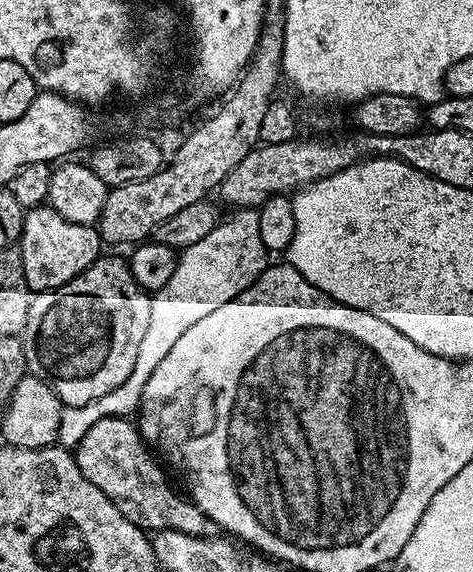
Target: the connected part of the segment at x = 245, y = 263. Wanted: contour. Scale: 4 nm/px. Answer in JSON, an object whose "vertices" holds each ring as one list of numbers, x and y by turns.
{"vertices":[[239,210,228,222,220,222,201,242,182,249,178,253,177,270,169,277,169,282,161,286,161,290,151,296,151,313,149,326,145,330,145,339,141,342,141,350,137,350,137,362,133,362,133,374,117,386,109,394,97,398,80,408,64,407,61,414,58,443,62,447,73,450,85,438,85,434,95,422,101,422,106,416,130,417,141,402,141,394,145,390,145,382,149,382,149,374,157,370,158,364,169,354,177,338,189,330,201,318,213,314,217,306,225,306,237,294,241,294,268,267,269,253,261,242,261,226,259,214,255,210]]}

